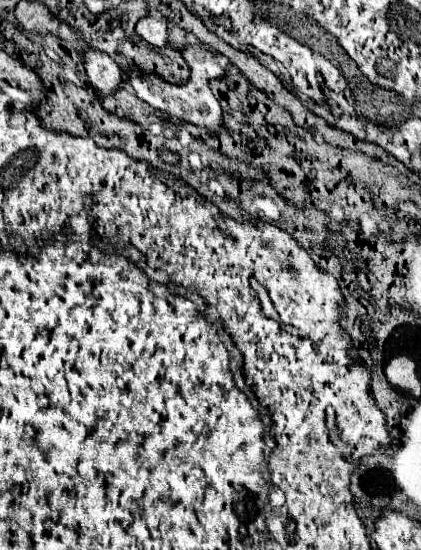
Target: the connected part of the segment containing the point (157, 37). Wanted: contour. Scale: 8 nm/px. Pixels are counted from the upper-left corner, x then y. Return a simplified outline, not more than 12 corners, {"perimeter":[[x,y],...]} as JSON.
{"perimeter":[[143,17],[137,33],[155,47],[167,44],[163,17]]}

